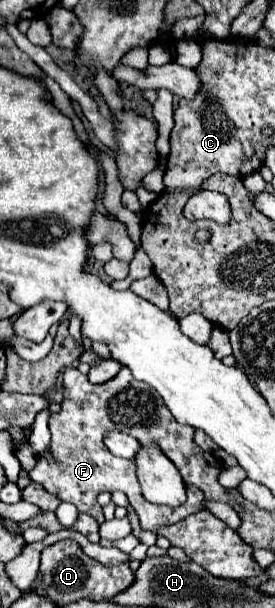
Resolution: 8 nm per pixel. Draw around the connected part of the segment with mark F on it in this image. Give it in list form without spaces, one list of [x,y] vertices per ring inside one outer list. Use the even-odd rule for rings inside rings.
[[[124,366],[112,380],[104,384],[92,384],[84,374],[76,368],[66,368],[64,374],[64,398],[62,398],[62,412],[50,416],[50,432],[52,440],[44,454],[38,458],[38,464],[30,470],[30,480],[40,482],[48,492],[58,494],[64,502],[74,504],[80,512],[92,514],[94,518],[102,520],[102,506],[98,506],[100,492],[120,490],[128,496],[132,508],[138,514],[138,520],[144,530],[158,532],[160,528],[172,526],[186,518],[188,514],[200,512],[206,500],[224,502],[228,496],[228,488],[222,488],[218,482],[220,464],[210,458],[194,442],[194,428],[182,426],[174,420],[174,416],[164,408],[164,400],[156,396],[156,390],[150,384],[138,382],[130,370]],[[108,432],[124,432],[134,436],[140,444],[158,446],[178,468],[188,486],[188,500],[180,508],[168,506],[154,506],[142,495],[140,484],[136,477],[136,464],[131,460],[116,457],[106,448],[104,436]]]

